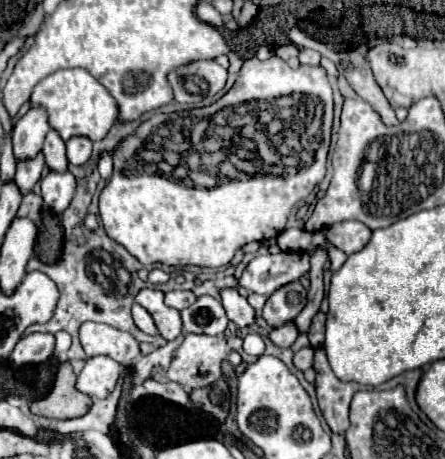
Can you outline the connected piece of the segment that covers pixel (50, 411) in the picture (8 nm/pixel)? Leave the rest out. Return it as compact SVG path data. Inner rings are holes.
M63 362L59 366L53 390L49 392L47 398L33 402L31 412L37 416L57 418L57 420L69 420L87 414L93 400L75 388L75 380L77 376L73 374L71 364Z

